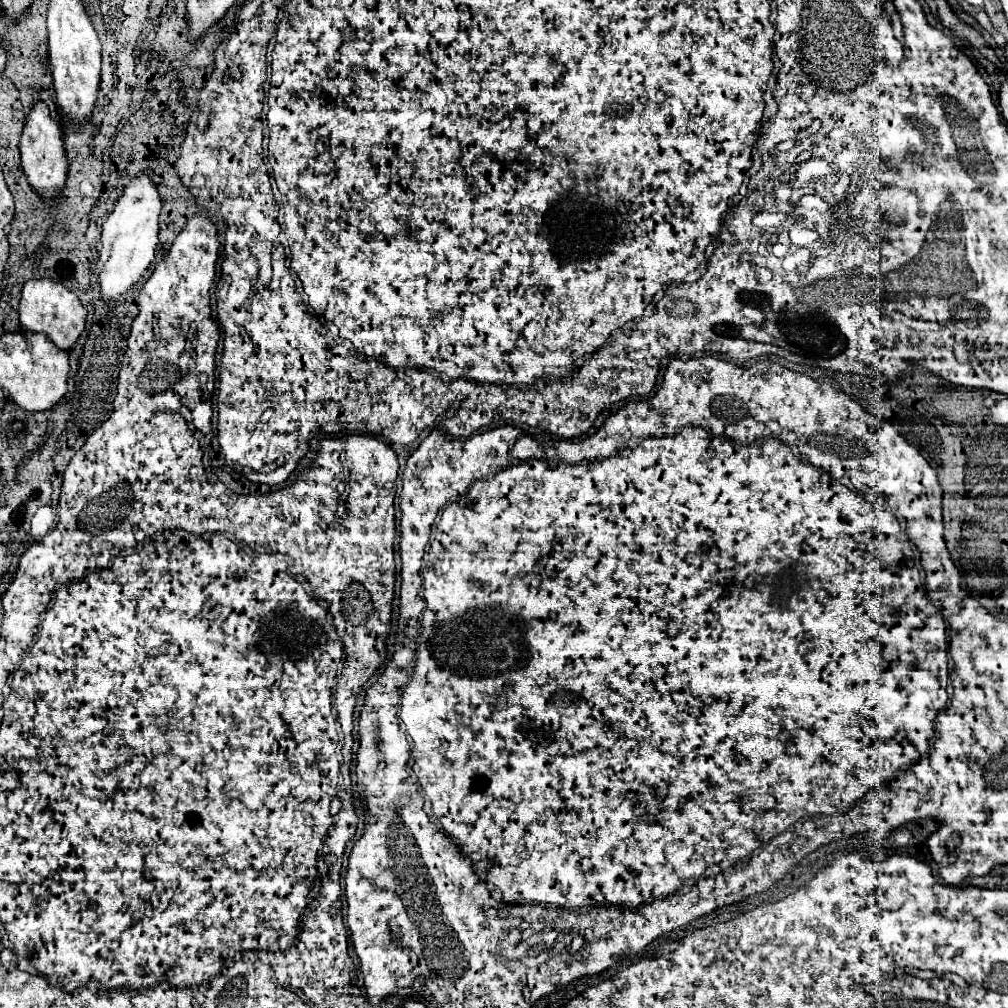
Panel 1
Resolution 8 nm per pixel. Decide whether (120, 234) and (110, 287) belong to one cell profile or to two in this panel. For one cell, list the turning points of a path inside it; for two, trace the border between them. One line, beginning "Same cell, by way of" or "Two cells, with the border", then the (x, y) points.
Same cell, by way of (116, 261)

